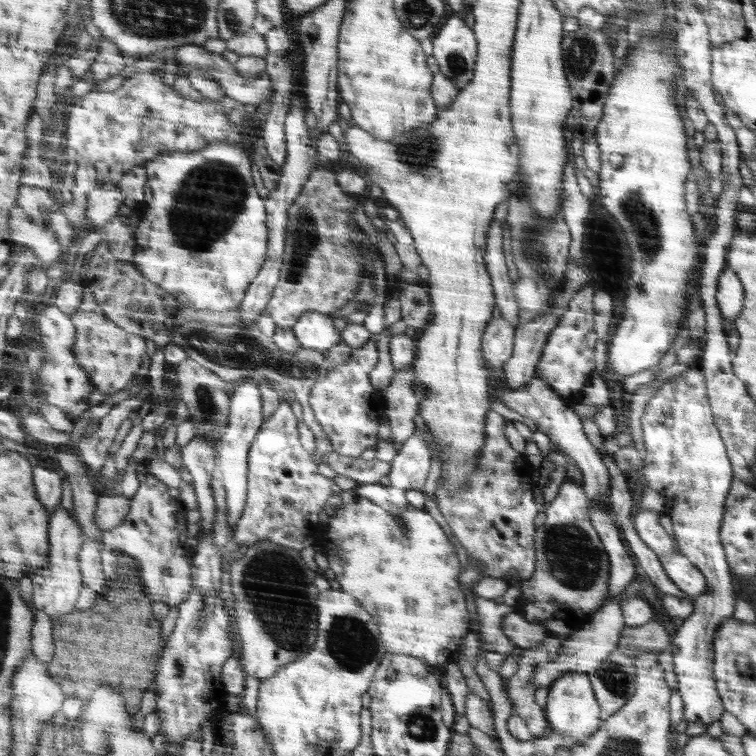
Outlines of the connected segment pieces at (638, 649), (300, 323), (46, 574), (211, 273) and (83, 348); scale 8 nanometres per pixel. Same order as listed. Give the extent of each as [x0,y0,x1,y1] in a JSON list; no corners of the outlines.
[[617,620,673,658],[291,311,341,352],[34,505,85,618],[134,142,269,311],[72,286,146,398]]

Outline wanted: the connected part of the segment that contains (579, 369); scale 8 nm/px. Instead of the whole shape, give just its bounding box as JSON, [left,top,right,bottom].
[536,283,598,404]

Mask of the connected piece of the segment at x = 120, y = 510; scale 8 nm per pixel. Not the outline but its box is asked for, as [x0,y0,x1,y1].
[95,494,132,531]

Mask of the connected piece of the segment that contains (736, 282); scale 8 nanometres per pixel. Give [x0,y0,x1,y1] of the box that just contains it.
[717,266,745,330]

